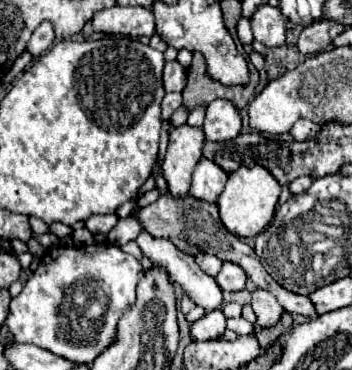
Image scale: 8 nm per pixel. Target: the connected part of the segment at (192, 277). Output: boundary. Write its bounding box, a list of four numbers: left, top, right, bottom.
[137,230,223,312]

